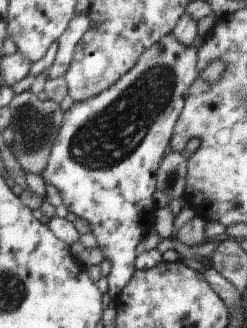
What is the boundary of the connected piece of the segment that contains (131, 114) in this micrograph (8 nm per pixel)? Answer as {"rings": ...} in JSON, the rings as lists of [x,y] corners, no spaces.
{"rings":[[[170,33],[152,44],[140,59],[115,84],[90,100],[74,102],[64,113],[62,127],[51,149],[47,166],[41,176],[58,192],[63,205],[81,216],[92,229],[97,248],[112,264],[108,274],[108,293],[112,301],[132,280],[135,268],[136,248],[144,236],[155,228],[155,216],[159,209],[153,194],[157,190],[156,172],[164,160],[166,147],[170,146],[172,132],[182,114],[185,98],[190,86],[200,77],[197,71],[197,50],[194,46],[183,46]]]}

